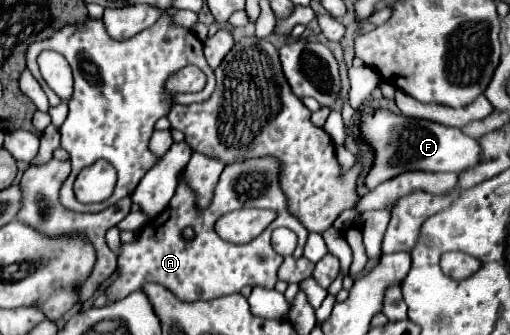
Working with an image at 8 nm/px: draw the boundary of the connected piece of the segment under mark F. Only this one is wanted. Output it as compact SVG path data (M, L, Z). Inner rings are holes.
M374 110L360 118L362 140L374 150L374 162L368 170L364 184L374 190L380 182L386 182L402 172L424 170L424 172L462 172L480 162L480 146L474 138L468 138L458 128L450 128L438 122L404 118L390 110Z

